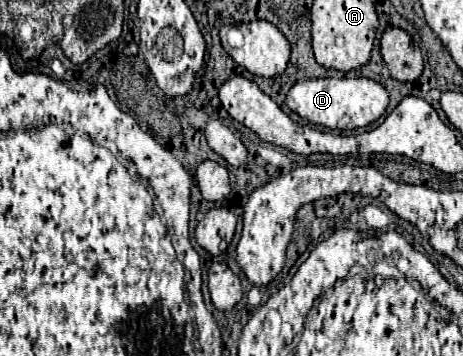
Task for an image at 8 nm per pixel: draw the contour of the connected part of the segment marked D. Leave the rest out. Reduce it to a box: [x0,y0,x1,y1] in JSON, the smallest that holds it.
[285,77,389,129]

